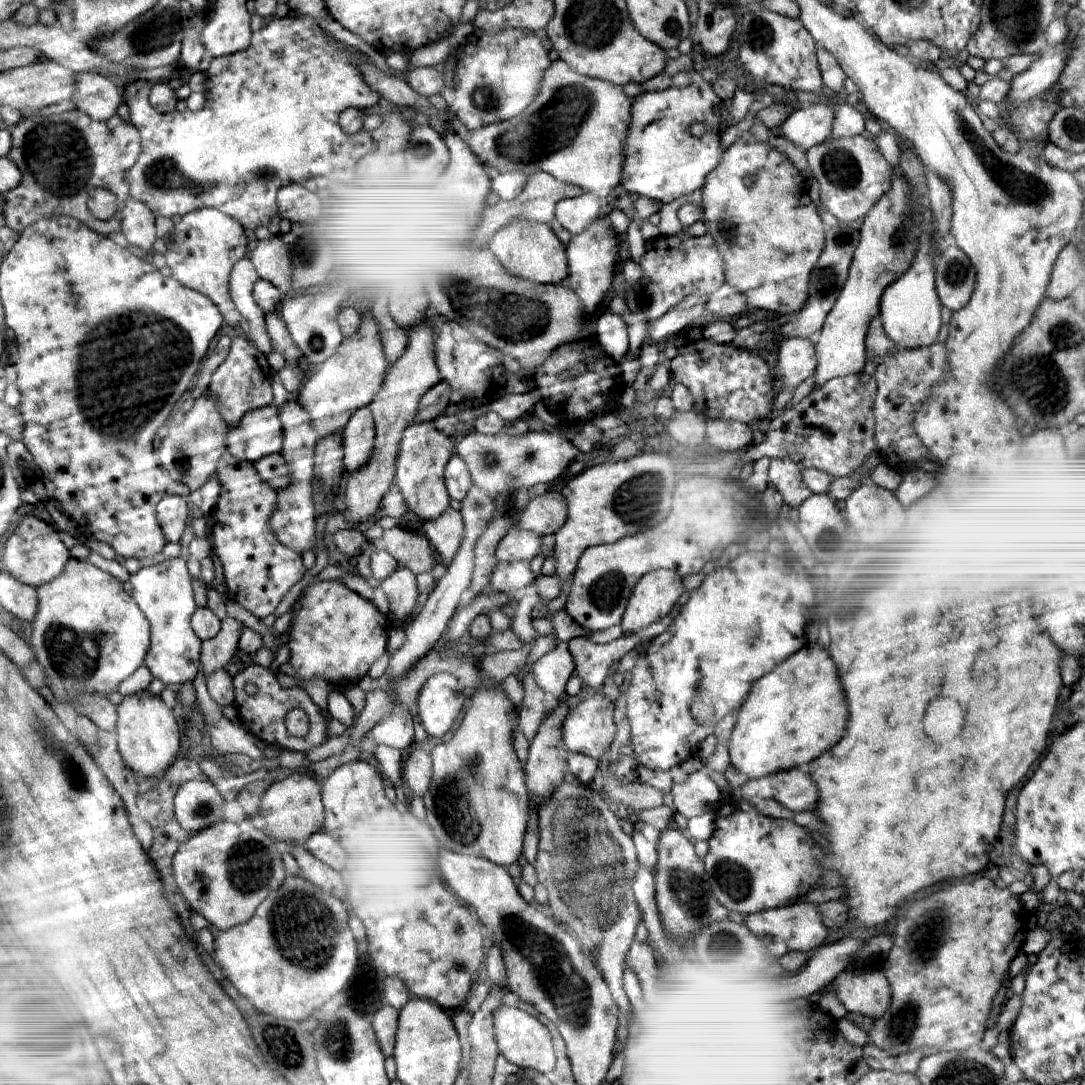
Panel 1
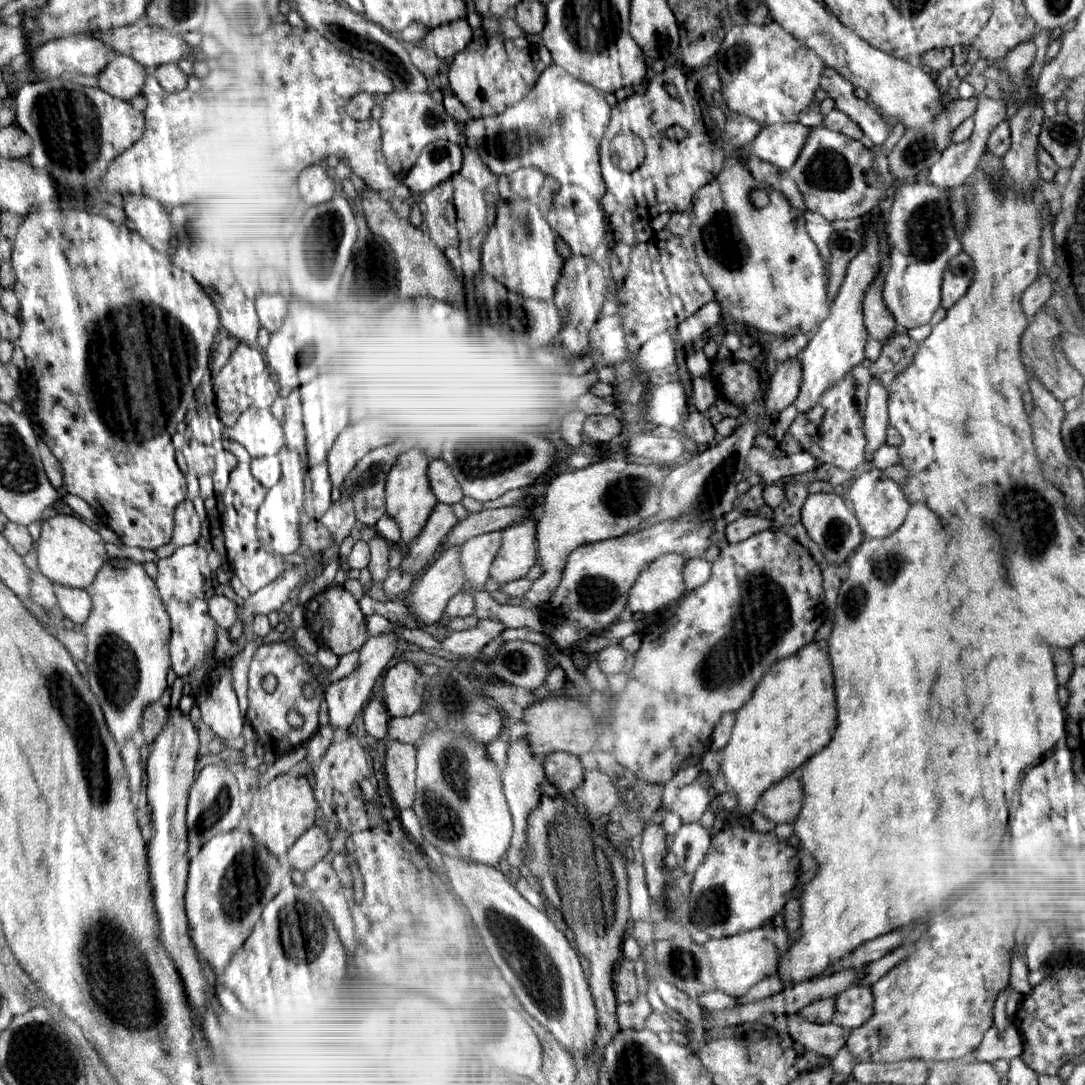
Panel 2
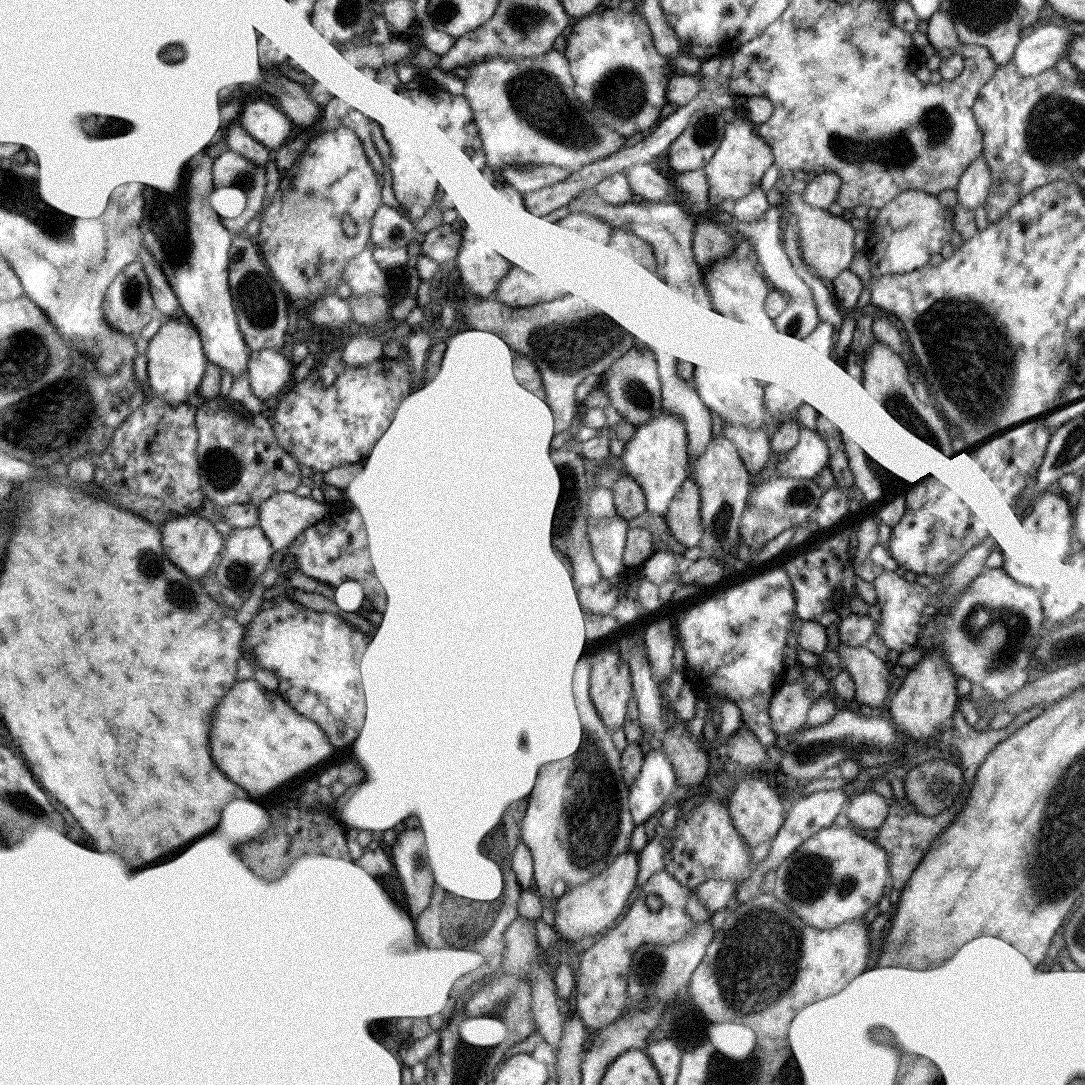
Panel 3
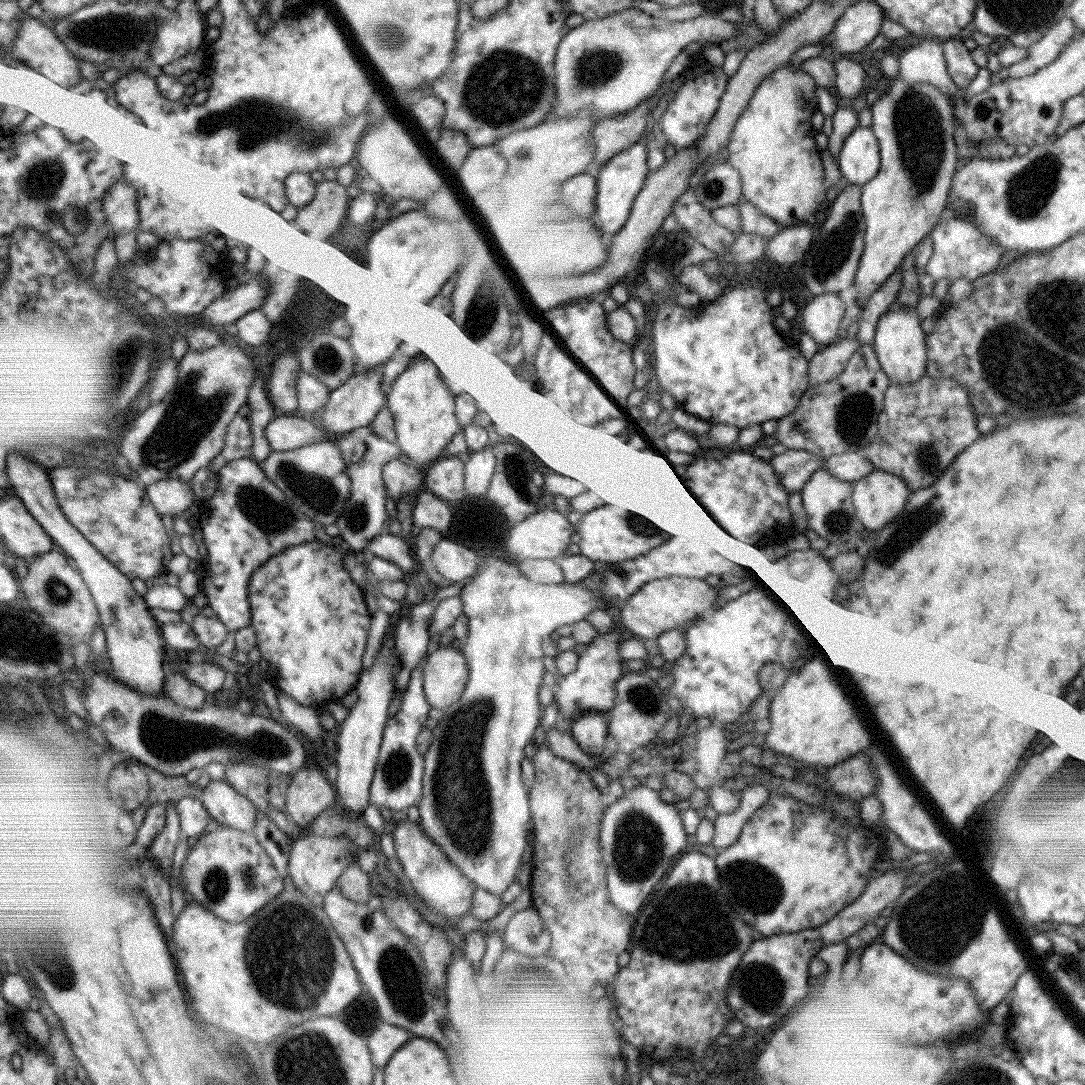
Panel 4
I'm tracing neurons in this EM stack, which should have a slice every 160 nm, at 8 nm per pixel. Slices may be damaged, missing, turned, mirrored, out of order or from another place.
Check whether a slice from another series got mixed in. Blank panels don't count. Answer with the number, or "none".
none

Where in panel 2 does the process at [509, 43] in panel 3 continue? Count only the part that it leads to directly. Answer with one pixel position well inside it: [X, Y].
[587, 31]

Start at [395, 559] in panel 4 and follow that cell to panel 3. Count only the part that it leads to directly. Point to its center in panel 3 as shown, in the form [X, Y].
[705, 573]

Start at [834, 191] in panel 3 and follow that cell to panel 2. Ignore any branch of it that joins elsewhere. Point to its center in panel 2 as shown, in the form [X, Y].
[316, 186]

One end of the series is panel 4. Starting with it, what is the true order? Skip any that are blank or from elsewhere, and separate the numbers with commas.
4, 3, 1, 2

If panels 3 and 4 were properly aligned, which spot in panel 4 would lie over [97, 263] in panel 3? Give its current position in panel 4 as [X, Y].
[988, 223]

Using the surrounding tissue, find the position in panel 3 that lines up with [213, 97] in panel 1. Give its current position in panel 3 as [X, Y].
[899, 67]

